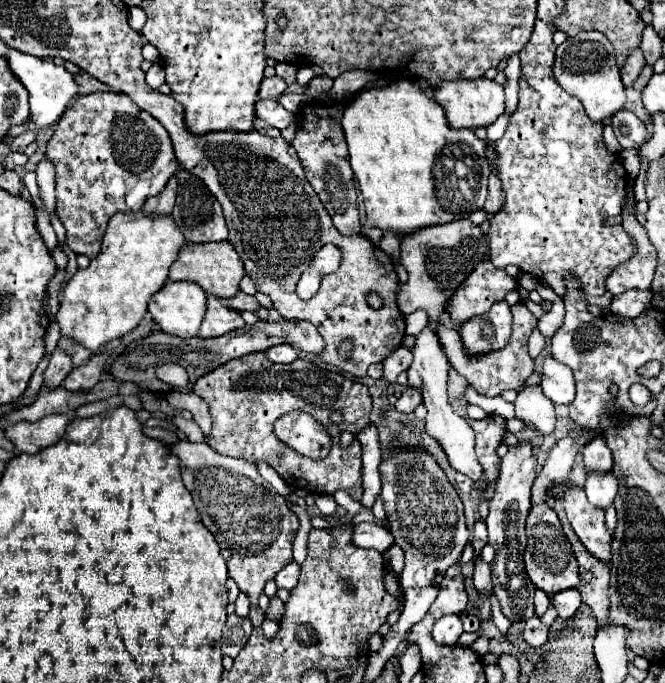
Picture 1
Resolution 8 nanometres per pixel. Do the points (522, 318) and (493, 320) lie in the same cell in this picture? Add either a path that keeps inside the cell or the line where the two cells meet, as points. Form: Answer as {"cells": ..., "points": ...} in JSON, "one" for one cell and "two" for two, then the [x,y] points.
{"cells":"two","points":[[474,355],[486,355],[486,353],[492,351],[499,351],[501,348],[506,347],[506,345],[509,343],[512,334],[511,308]]}

